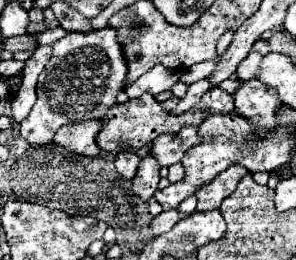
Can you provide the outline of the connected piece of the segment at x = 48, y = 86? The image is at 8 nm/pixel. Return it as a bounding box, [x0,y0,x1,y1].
[20,27,128,145]

